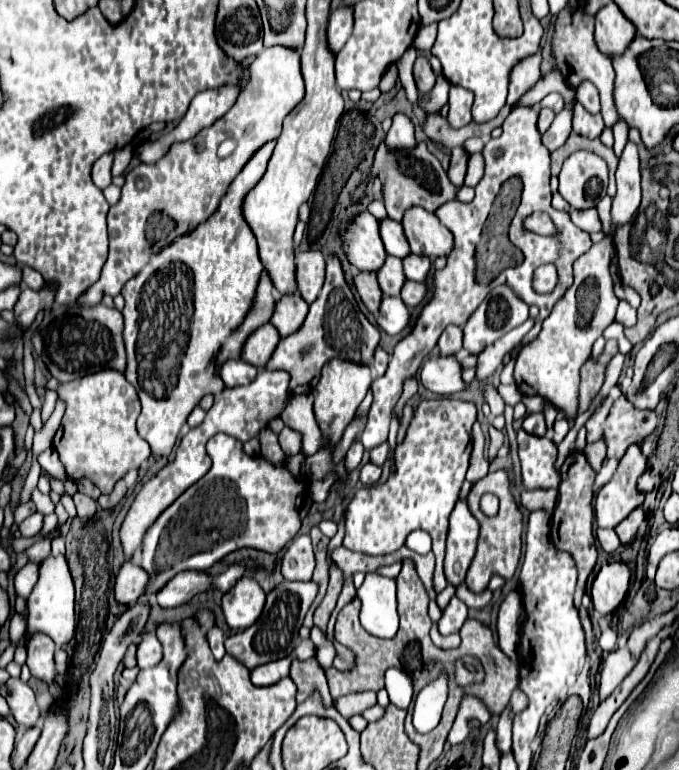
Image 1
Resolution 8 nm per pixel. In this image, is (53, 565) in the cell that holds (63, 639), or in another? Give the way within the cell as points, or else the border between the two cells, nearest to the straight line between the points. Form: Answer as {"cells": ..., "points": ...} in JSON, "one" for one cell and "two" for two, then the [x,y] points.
{"cells":"one","points":[[57,602]]}

